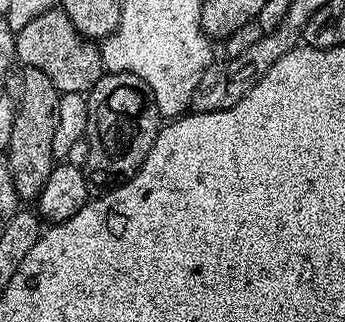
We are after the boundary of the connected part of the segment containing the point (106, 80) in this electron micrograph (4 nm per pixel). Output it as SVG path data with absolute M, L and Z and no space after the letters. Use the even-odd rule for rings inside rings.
M108 72L86 93L88 102L89 158L86 165L88 183L93 189L107 190L134 175L142 166L154 138L158 138L162 117L152 101L152 92L129 72Z

